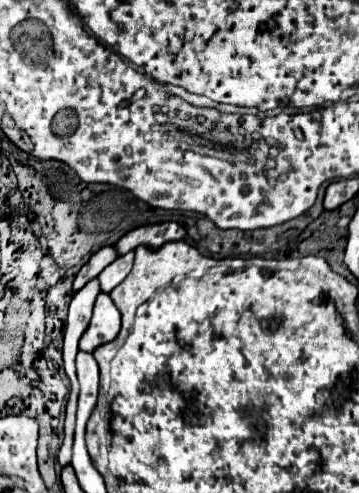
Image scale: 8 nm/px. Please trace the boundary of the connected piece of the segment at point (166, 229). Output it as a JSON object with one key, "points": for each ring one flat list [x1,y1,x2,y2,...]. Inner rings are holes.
{"points":[[176,222,140,226,140,228,130,230,128,234,124,234,116,242,116,252,118,252,118,256,124,256,126,252,130,252,130,250,134,250,138,246,146,246,150,250,158,250,166,242,176,242,176,240,182,240,184,236,186,236,186,230,180,224,176,224]]}

